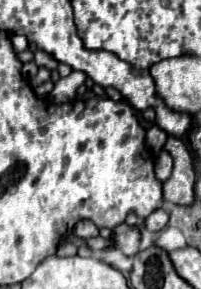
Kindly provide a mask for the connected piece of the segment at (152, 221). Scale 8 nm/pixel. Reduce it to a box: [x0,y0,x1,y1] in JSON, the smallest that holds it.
[146,209,168,233]

